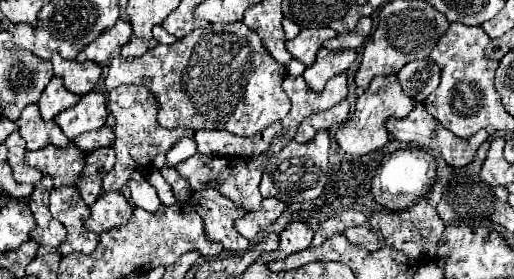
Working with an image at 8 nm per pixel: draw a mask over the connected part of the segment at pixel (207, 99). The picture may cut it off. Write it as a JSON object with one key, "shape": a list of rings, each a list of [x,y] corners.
{"shape":[[[229,23],[229,25],[207,25],[199,27],[185,39],[179,39],[173,45],[157,45],[149,49],[143,57],[133,61],[115,57],[111,59],[109,73],[105,77],[107,91],[119,85],[143,85],[157,95],[159,101],[159,125],[167,129],[225,129],[229,133],[241,137],[253,137],[273,121],[281,121],[289,109],[291,101],[287,99],[281,83],[287,71],[283,65],[275,63],[271,55],[265,51],[259,35],[251,31],[243,23]]]}

